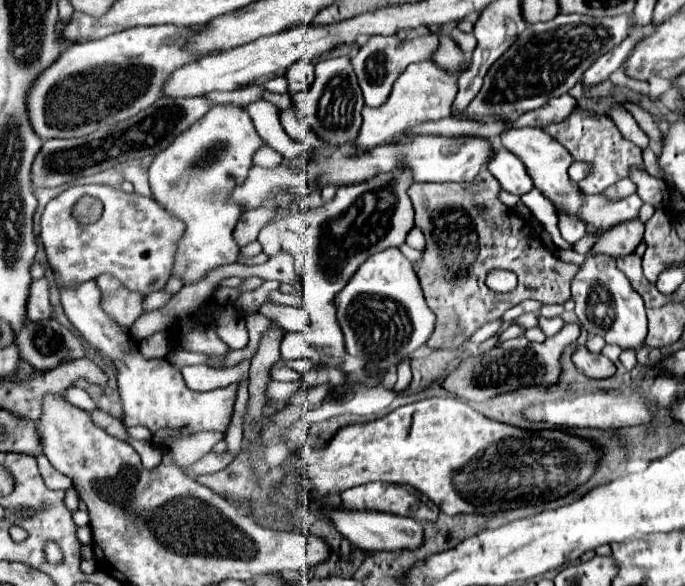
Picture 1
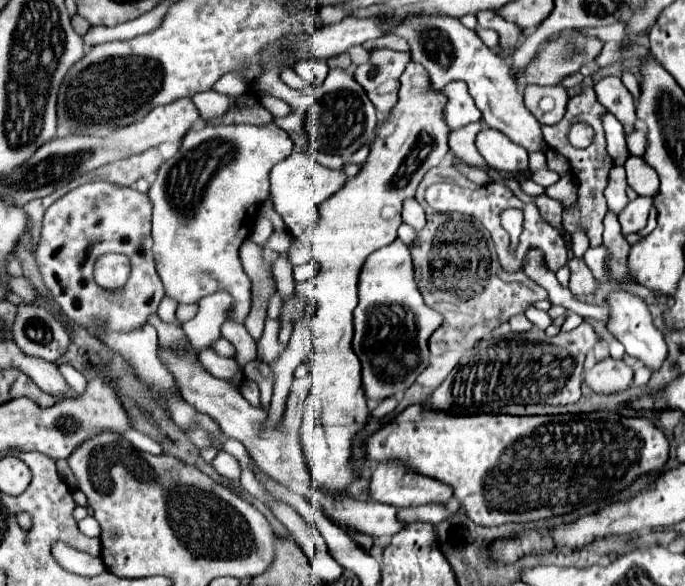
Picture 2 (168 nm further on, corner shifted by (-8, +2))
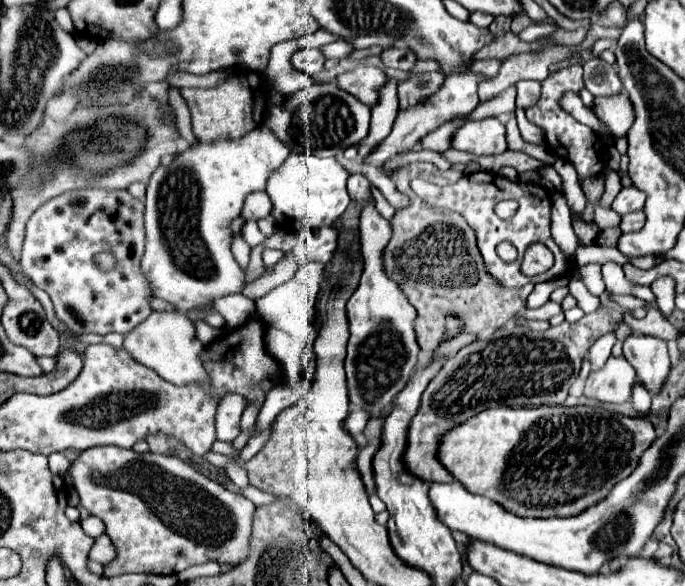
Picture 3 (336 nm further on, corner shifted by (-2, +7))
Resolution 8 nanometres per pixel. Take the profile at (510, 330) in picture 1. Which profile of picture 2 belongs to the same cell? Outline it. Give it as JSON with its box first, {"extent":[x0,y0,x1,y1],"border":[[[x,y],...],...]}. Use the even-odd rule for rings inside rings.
{"extent":[525,307,553,329],"border":[[[529,307],[529,309],[525,311],[525,315],[527,315],[527,319],[529,319],[535,327],[539,327],[539,329],[547,329],[547,327],[553,323],[553,319],[547,315],[547,311],[541,311],[541,309],[535,309],[535,307]]]}

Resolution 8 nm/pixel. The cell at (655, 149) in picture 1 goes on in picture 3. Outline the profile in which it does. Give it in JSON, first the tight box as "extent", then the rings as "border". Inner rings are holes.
{"extent":[595,94,633,138],"border":[[[617,94],[609,98],[595,98],[595,112],[597,116],[611,128],[615,138],[627,136],[633,124],[633,106],[627,94]]]}

